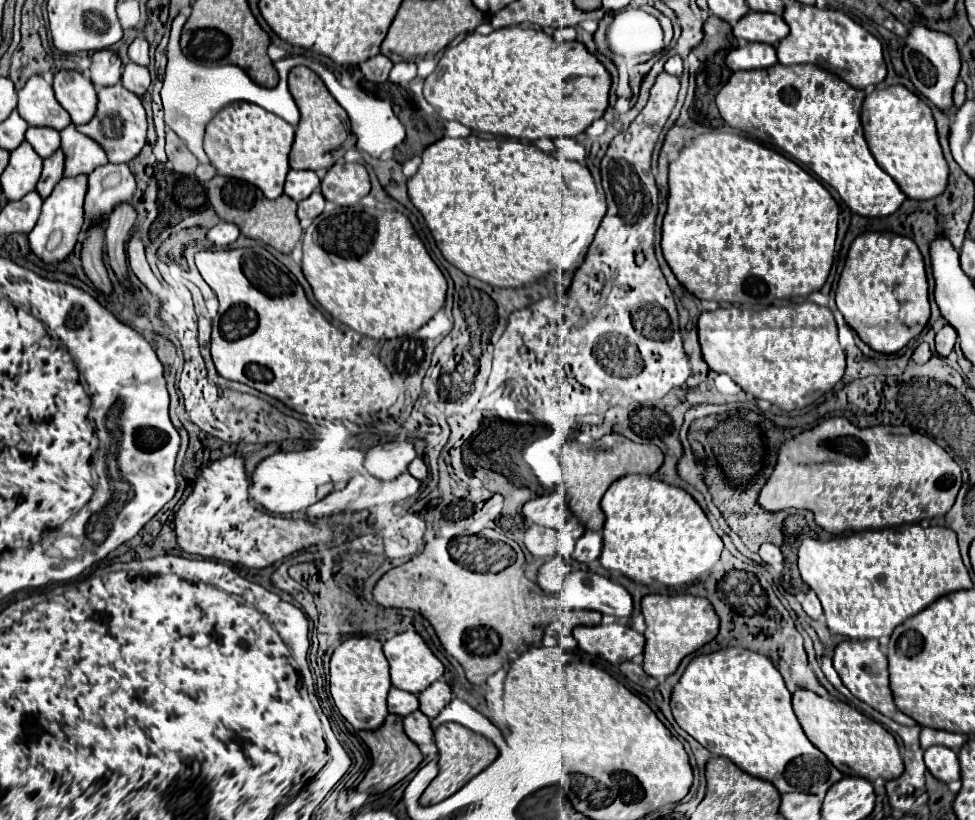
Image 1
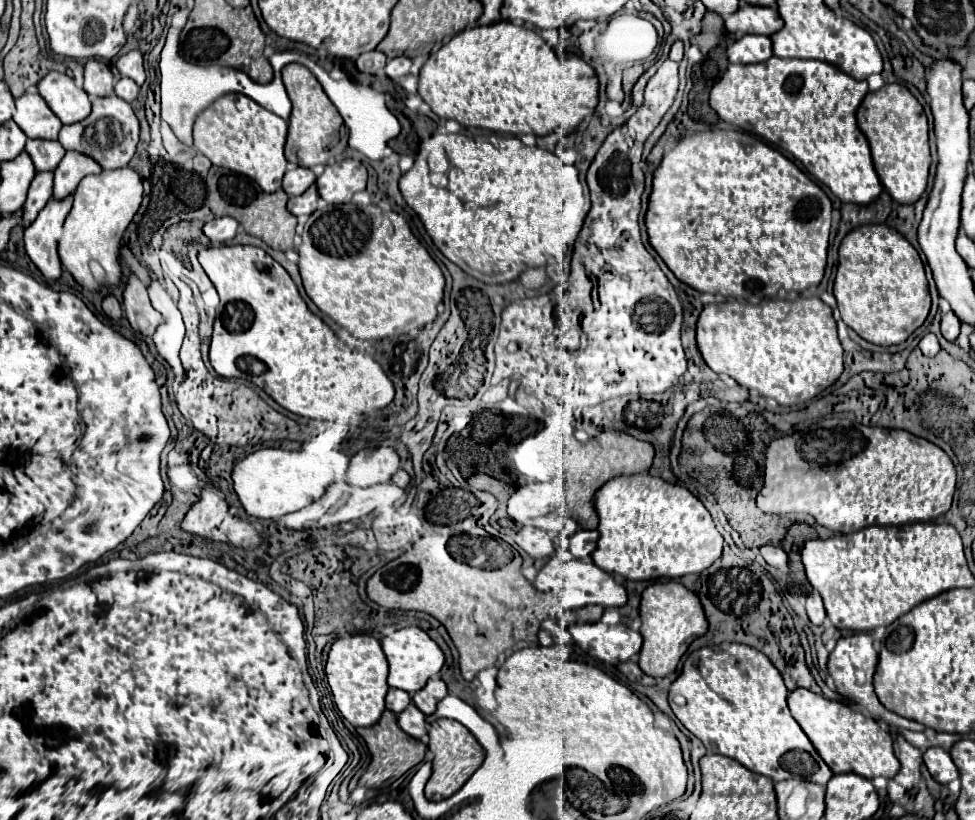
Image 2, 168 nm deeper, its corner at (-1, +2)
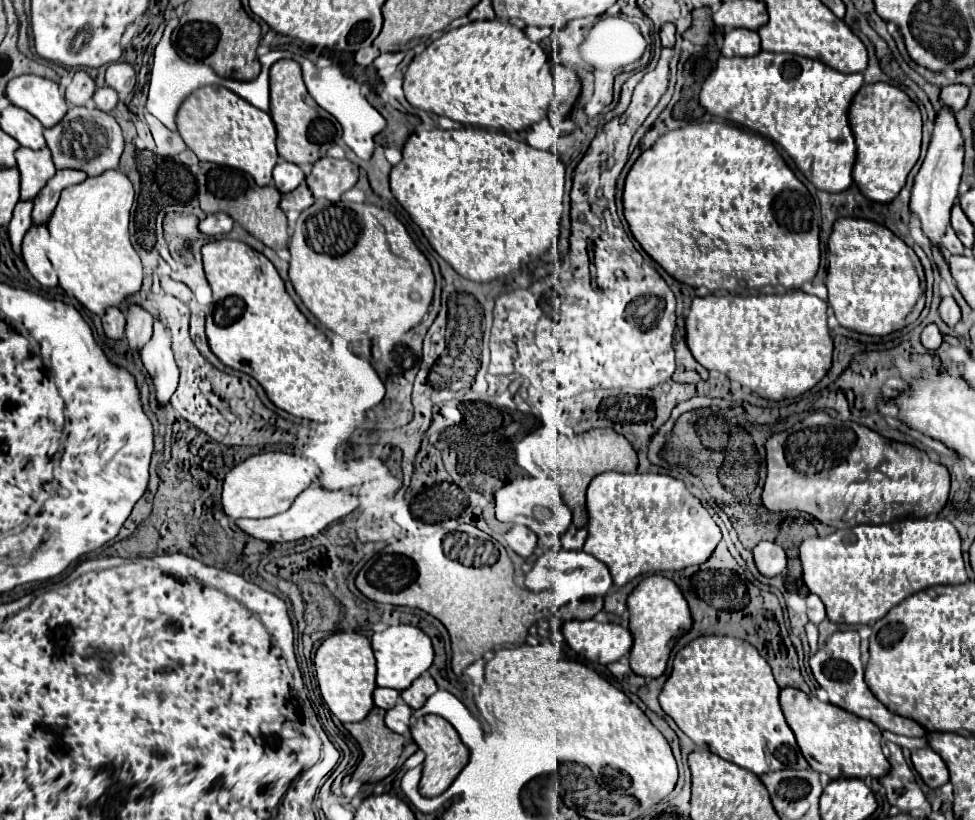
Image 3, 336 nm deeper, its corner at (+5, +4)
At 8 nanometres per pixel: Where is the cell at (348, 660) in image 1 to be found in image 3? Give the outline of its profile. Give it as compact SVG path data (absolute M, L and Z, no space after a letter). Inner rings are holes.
M336 632L328 636L314 656L316 680L330 712L340 722L360 722L374 708L372 692L376 688L376 660L370 640L358 632Z

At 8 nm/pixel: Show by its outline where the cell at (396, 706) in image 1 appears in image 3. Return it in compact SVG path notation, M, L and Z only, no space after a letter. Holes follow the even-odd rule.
M376 688L374 690L374 704L382 710L390 710L398 702L400 692L394 688Z

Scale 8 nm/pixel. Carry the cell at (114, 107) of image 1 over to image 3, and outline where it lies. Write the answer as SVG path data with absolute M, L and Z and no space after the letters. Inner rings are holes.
M70 108L62 122L58 122L54 128L44 130L44 138L48 142L56 168L76 168L84 170L88 176L98 176L106 170L118 168L118 160L124 150L124 136L120 124L110 112L104 112L100 108Z

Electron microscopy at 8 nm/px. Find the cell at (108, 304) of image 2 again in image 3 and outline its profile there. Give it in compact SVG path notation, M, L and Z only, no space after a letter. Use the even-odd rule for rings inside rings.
M116 306L106 308L106 314L102 316L102 326L104 326L104 332L108 338L114 338L114 340L122 338L124 336L124 324L126 324L124 314Z

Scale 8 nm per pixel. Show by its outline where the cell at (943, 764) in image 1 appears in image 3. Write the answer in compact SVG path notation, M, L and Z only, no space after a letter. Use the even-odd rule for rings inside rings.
M932 748L912 752L912 764L930 788L940 788L948 782L948 768Z

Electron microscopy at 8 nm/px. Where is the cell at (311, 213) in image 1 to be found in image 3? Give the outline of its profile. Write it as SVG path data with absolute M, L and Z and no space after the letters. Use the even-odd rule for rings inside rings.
M300 184L296 190L292 190L292 192L282 196L280 208L284 210L290 227L295 226L302 210L306 210L312 202L314 202L314 198L312 198L312 194L310 194L306 184Z

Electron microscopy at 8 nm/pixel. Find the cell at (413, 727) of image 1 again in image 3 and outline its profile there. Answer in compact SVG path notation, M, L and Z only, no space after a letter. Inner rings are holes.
M400 698L394 708L386 712L386 726L402 736L410 734L410 718L412 718L412 708Z

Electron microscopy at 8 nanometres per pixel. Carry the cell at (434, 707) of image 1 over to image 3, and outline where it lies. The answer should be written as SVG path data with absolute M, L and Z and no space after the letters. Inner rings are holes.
M424 674L424 676L416 678L410 688L402 690L400 696L402 696L402 700L404 700L410 708L416 710L416 708L422 708L424 702L426 702L436 690L438 690L438 686L436 686L434 678L432 678L430 674Z

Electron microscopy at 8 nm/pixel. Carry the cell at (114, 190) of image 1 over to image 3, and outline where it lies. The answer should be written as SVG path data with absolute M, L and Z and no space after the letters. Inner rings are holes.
M108 170L100 176L86 178L76 186L68 186L62 192L60 202L48 222L48 230L50 230L48 258L58 272L60 286L70 296L74 296L82 306L86 306L90 312L98 316L102 316L108 306L120 306L130 294L134 294L142 286L142 264L128 236L132 202L134 202L134 188L130 178L120 170Z

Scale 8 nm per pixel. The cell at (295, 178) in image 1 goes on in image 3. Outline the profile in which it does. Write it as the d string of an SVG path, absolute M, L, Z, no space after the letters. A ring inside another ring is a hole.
M280 160L274 168L274 184L276 188L286 194L286 192L292 192L294 188L298 188L302 182L304 182L304 172L300 166L292 164L292 162L284 162Z

